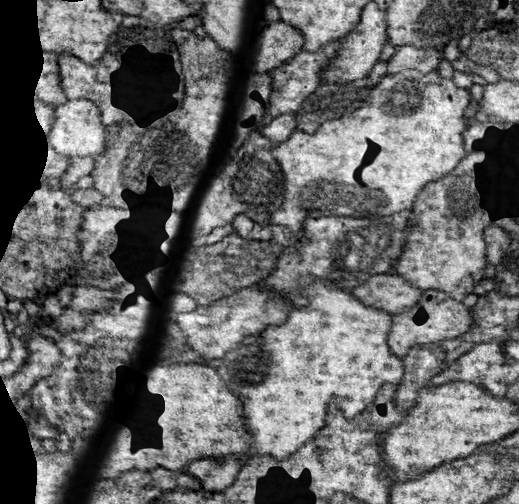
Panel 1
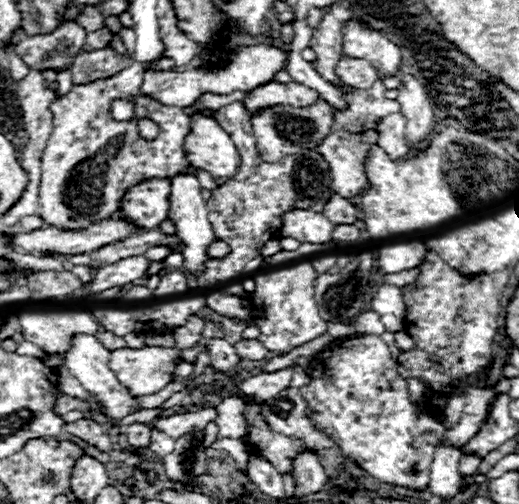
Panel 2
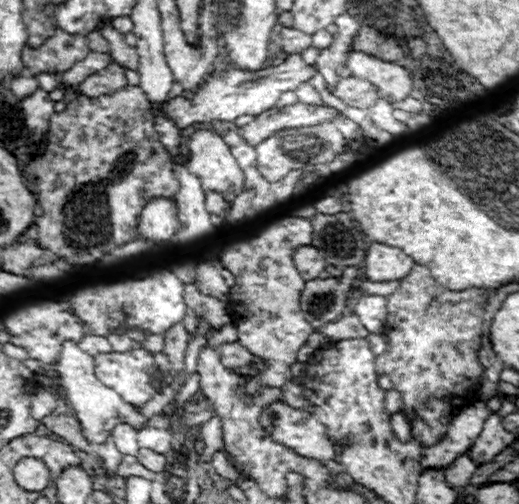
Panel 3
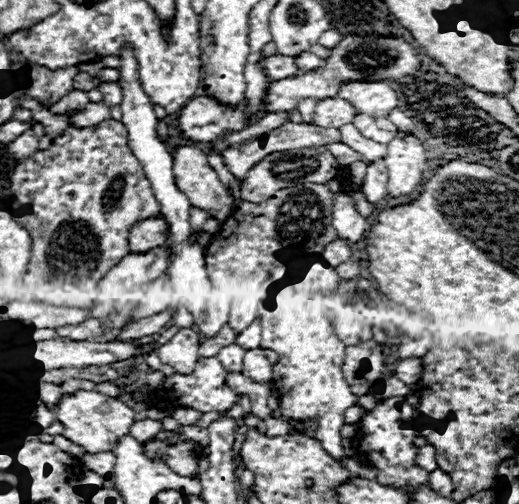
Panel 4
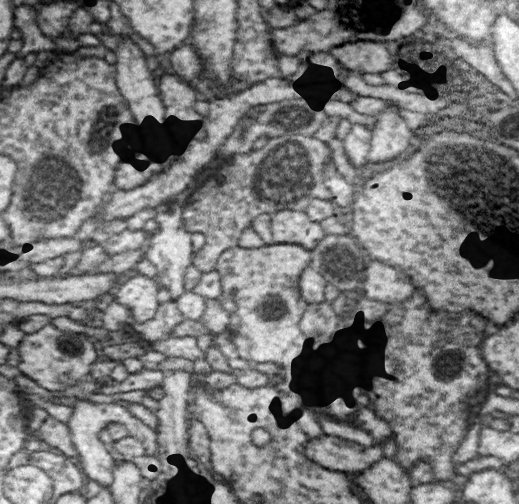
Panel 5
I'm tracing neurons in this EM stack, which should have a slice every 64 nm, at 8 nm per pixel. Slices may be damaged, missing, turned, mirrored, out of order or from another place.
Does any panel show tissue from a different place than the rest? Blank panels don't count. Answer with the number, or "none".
1

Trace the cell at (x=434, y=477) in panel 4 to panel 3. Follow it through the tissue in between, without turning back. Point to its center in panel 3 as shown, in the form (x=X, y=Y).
(x=401, y=426)

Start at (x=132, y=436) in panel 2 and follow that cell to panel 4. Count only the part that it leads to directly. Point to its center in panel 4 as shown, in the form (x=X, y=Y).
(x=169, y=498)

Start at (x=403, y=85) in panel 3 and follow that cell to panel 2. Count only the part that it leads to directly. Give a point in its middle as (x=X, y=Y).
(x=387, y=57)

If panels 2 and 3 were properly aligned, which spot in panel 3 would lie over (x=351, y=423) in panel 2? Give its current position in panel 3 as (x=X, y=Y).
(x=336, y=432)

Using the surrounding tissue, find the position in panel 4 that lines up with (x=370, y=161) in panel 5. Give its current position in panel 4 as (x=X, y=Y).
(x=385, y=205)

